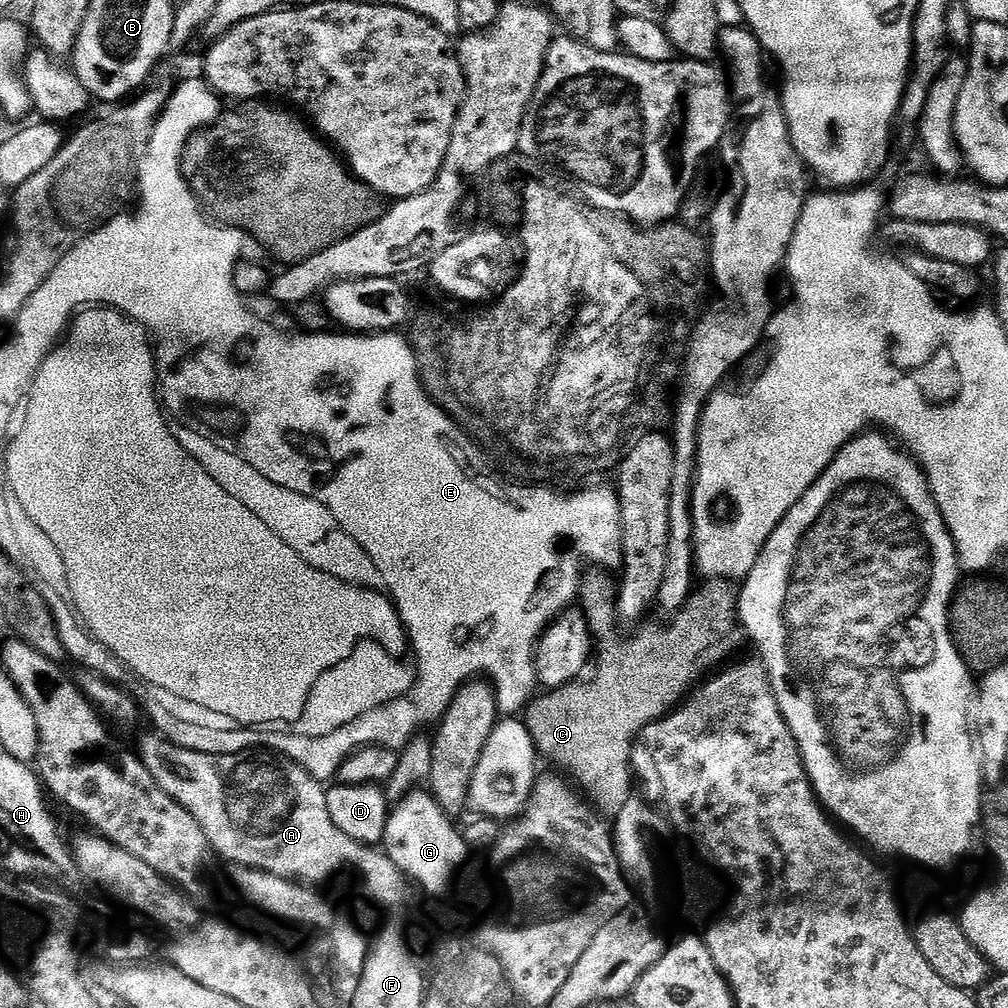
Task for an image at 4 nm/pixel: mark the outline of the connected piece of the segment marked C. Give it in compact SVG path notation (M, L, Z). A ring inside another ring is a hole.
M592 570L588 577L578 584L579 607L582 609L588 628L592 631L593 641L598 642L598 651L594 656L596 673L588 685L573 682L565 688L545 691L529 703L522 719L530 730L537 753L544 756L579 791L597 813L614 818L633 799L632 792L632 743L639 741L644 729L675 712L686 697L703 681L711 677L721 666L733 659L732 655L740 648L741 628L704 628L704 620L728 620L738 616L738 592L731 583L710 582L706 588L689 599L688 603L671 617L665 628L652 624L649 628L640 626L629 640L620 640L616 597L618 584L611 580L604 570Z

